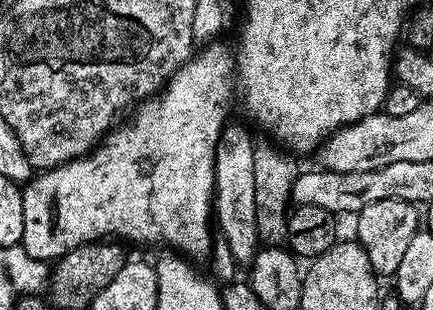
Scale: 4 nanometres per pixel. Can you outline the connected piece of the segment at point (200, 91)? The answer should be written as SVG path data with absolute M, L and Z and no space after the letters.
M209 44L198 49L189 61L177 69L165 83L159 96L145 99L132 111L133 122L122 121L114 125L113 129L93 147L84 158L76 158L56 166L53 170L42 170L29 179L23 190L23 240L21 245L32 258L38 260L56 260L67 251L82 246L85 242L100 242L102 240L120 240L129 242L162 242L165 248L172 248L182 256L197 260L200 254L208 255L215 245L215 219L213 217L213 189L215 176L213 175L213 161L217 155L217 142L221 132L227 125L225 109L229 106L229 97L233 94L233 86L229 83L229 62L225 59L225 50L218 44Z

